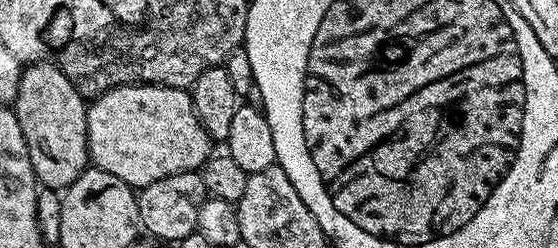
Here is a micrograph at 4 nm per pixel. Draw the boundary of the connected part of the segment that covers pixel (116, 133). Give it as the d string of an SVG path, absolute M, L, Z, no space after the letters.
M141 83L116 85L99 92L86 110L86 147L93 168L124 179L135 190L168 175L201 170L212 155L210 145L212 139L200 123L186 89Z

